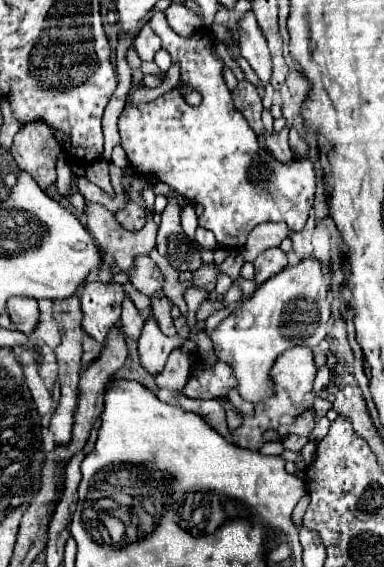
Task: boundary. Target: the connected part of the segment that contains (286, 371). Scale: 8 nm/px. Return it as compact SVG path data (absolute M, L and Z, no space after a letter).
M296 346L286 350L284 354L278 356L274 370L272 370L272 378L276 382L276 392L270 400L266 400L264 404L256 404L256 414L254 418L244 416L242 426L232 432L234 442L242 448L250 448L250 450L258 450L266 440L262 438L262 432L268 428L274 428L282 438L288 434L300 434L300 436L308 436L314 428L314 394L312 394L312 382L316 376L316 366L314 366L314 358L312 358L312 350L306 346Z

